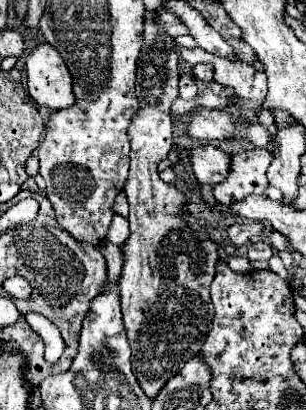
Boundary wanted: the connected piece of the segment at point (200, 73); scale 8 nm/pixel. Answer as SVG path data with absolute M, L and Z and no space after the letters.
M197 64L191 68L193 78L201 80L201 82L211 82L213 80L213 66L211 64Z

